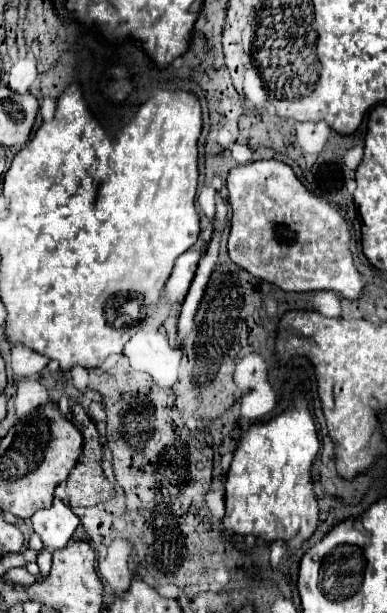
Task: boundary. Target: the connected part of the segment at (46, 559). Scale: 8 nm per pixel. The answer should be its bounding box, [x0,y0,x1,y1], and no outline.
[38,549,52,577]

